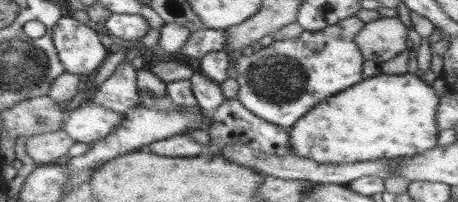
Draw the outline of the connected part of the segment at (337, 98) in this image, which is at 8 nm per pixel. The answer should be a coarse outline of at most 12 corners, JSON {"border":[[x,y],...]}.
{"border":[[380,72],[323,99],[288,132],[316,163],[420,155],[440,97]]}

